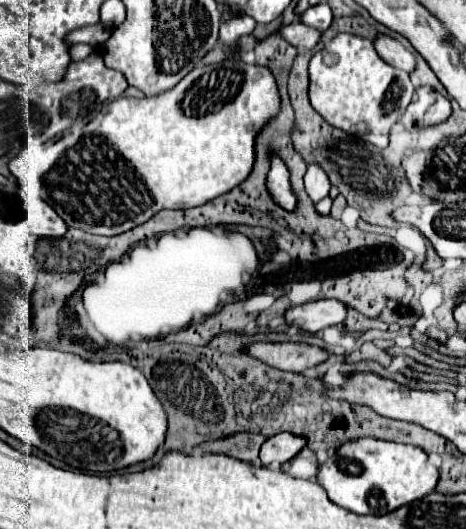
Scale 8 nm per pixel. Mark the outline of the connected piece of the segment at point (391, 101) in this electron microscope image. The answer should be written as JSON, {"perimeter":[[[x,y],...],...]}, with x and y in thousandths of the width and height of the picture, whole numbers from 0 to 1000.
{"perimeter":[[[730,62],[665,112],[661,142],[665,195],[712,240],[755,251],[811,282],[833,278],[837,240],[863,221],[888,176],[876,138],[820,115],[798,78]]]}

